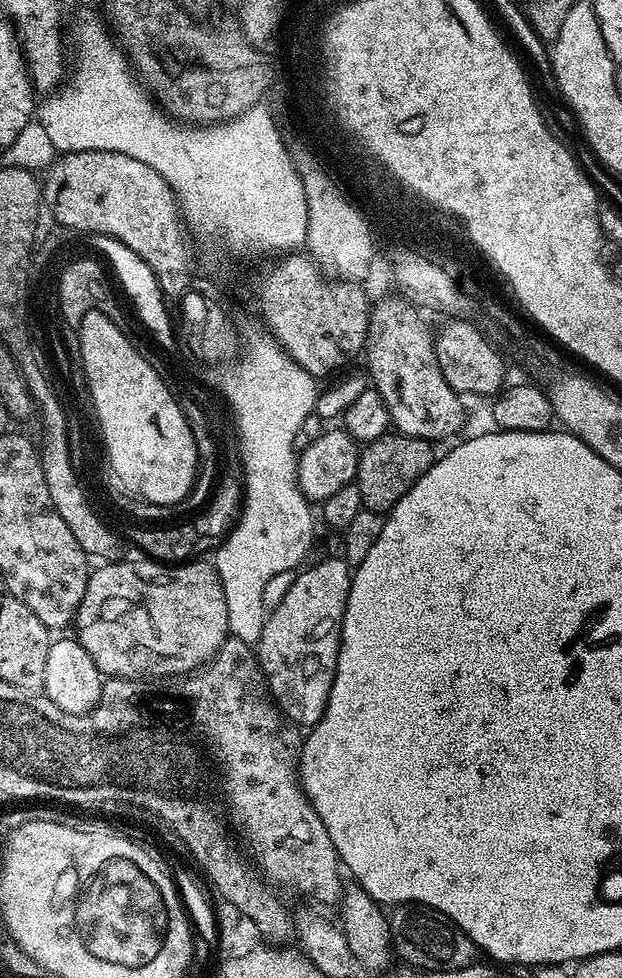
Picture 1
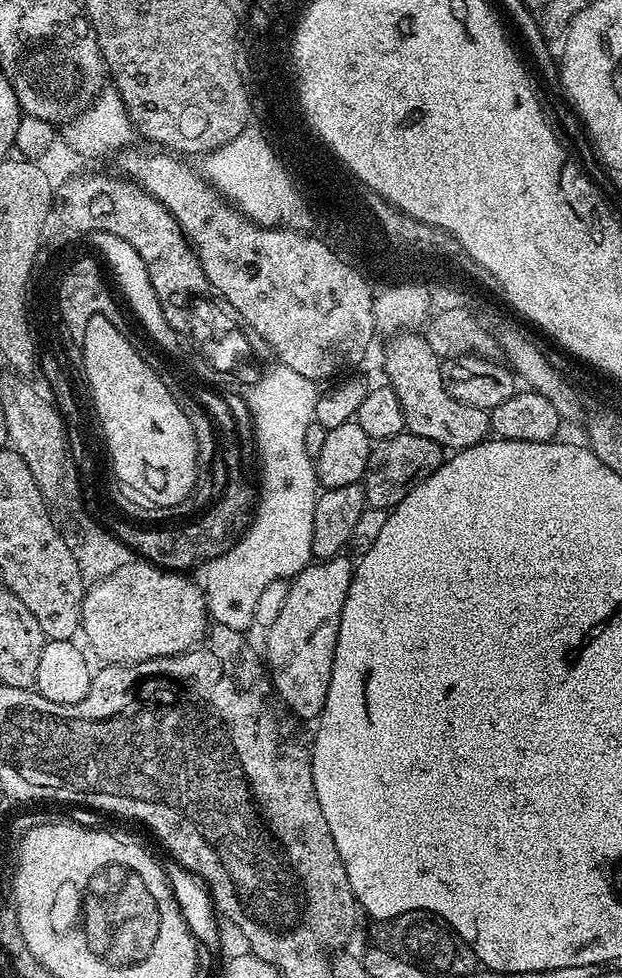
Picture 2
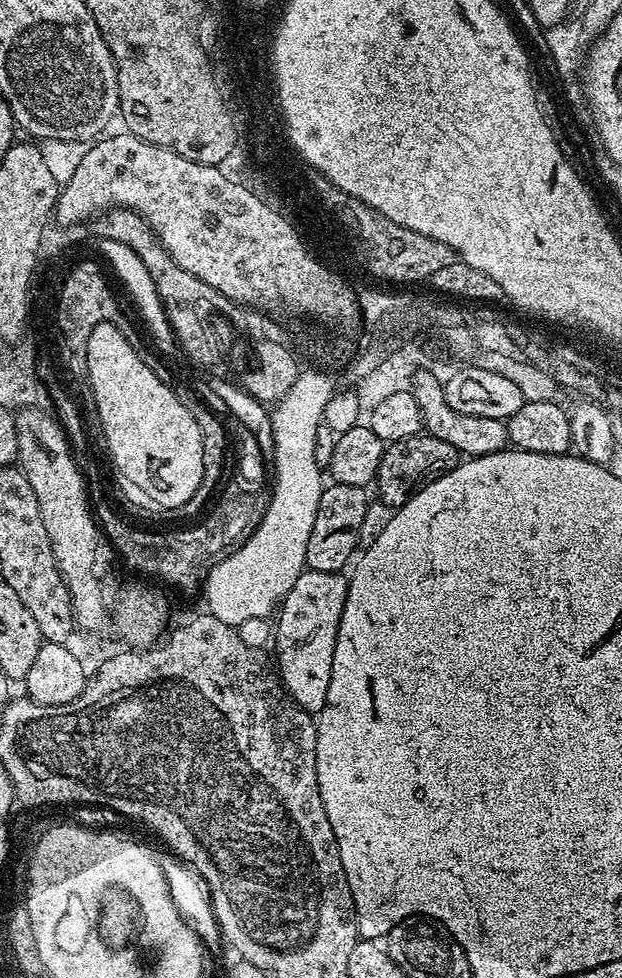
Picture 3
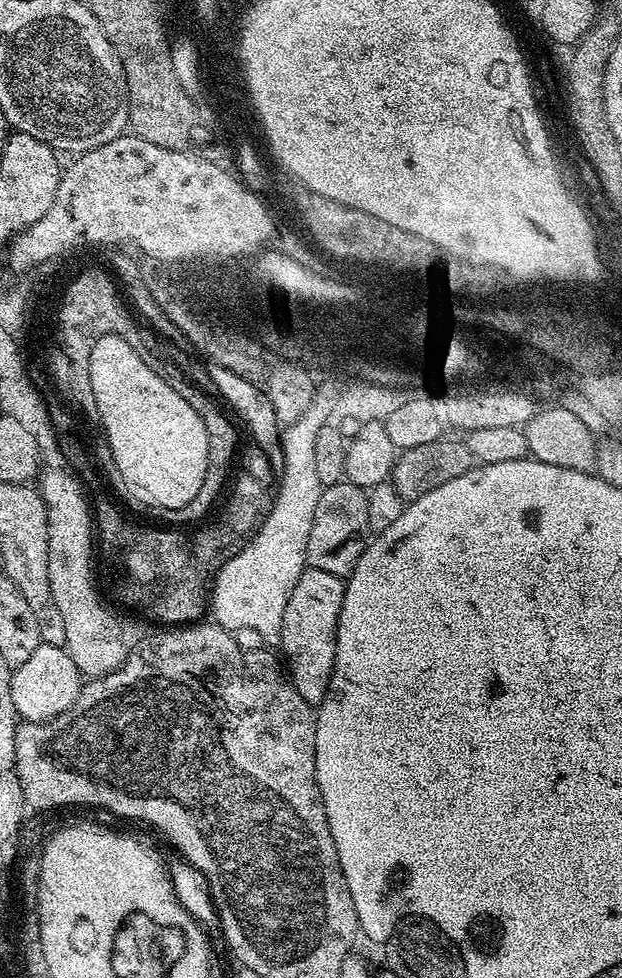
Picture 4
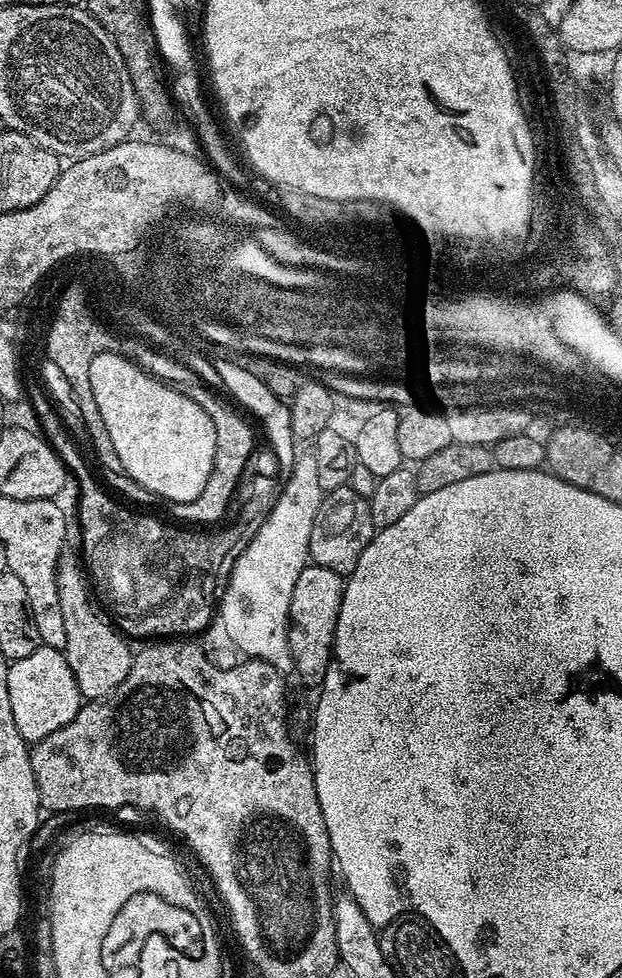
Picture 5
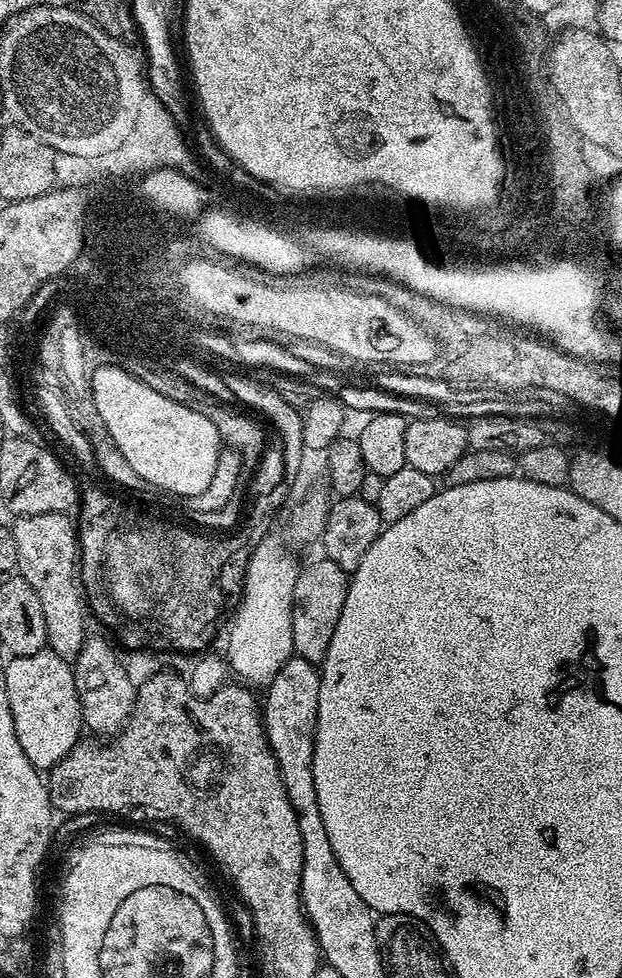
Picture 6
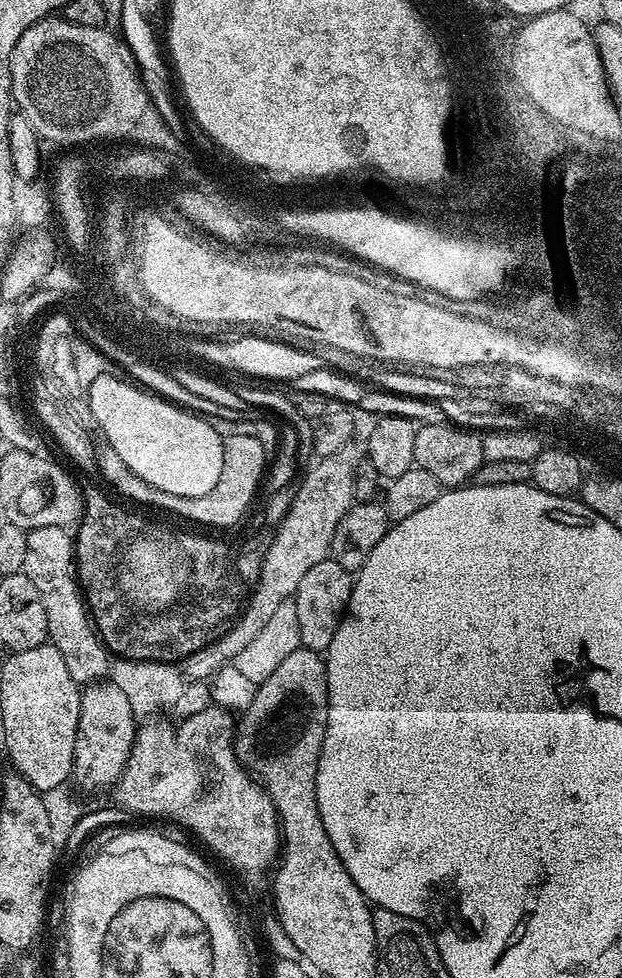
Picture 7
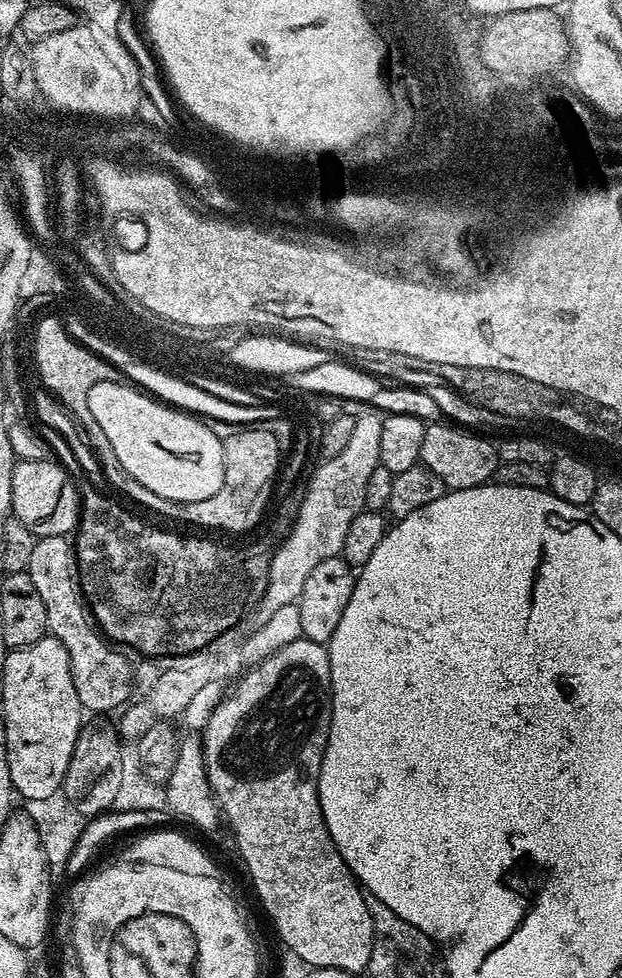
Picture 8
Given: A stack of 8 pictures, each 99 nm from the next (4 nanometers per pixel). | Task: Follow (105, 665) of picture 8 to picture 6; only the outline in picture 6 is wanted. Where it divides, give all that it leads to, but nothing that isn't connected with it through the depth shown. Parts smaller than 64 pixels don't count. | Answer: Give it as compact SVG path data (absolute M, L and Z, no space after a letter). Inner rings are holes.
M66 512L54 514L34 514L21 516L11 525L14 543L18 546L18 574L38 594L38 602L42 602L42 614L46 617L46 634L48 635L47 651L58 654L58 658L75 662L82 650L84 641L88 639L89 629L84 629L84 612L86 601L78 583L78 528L73 517Z

